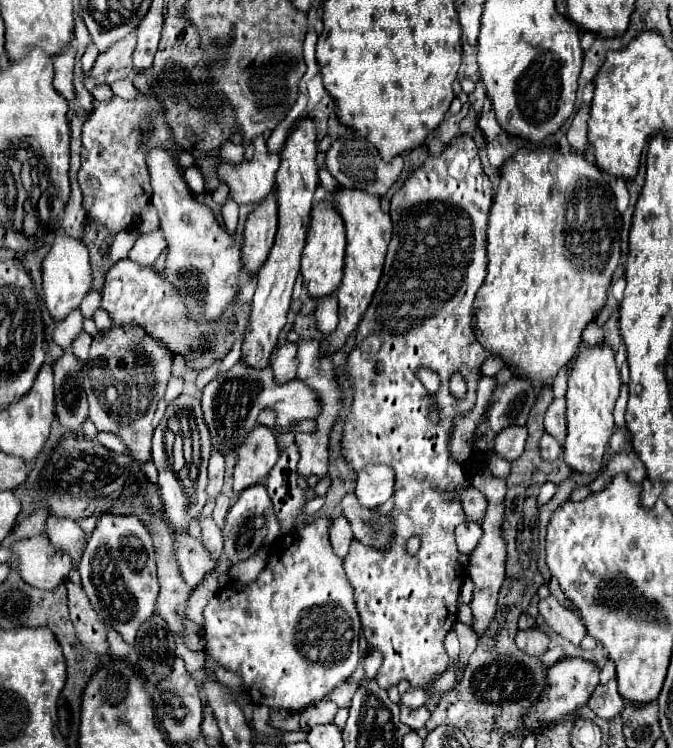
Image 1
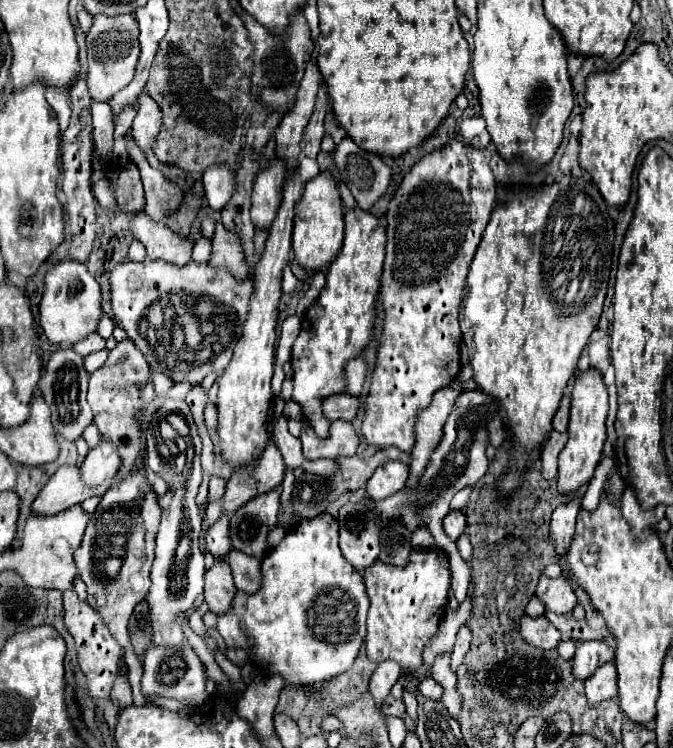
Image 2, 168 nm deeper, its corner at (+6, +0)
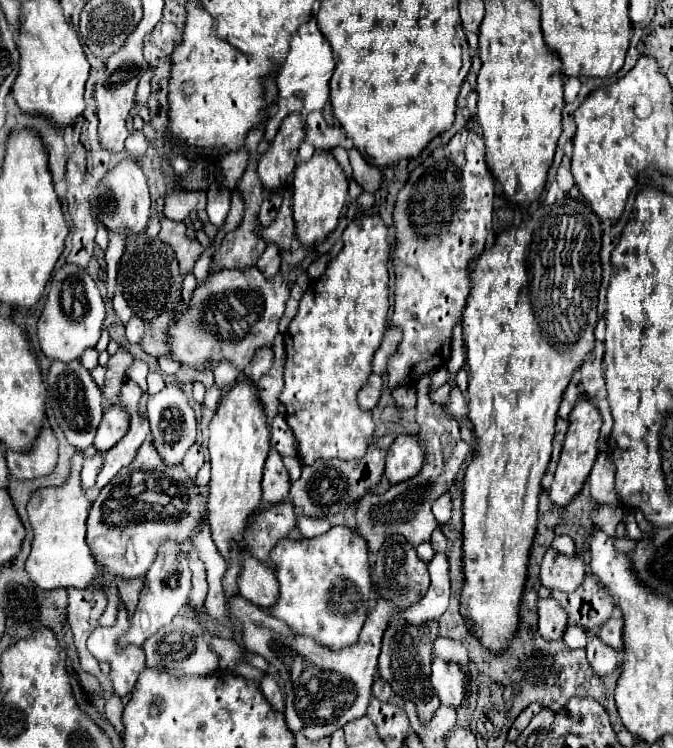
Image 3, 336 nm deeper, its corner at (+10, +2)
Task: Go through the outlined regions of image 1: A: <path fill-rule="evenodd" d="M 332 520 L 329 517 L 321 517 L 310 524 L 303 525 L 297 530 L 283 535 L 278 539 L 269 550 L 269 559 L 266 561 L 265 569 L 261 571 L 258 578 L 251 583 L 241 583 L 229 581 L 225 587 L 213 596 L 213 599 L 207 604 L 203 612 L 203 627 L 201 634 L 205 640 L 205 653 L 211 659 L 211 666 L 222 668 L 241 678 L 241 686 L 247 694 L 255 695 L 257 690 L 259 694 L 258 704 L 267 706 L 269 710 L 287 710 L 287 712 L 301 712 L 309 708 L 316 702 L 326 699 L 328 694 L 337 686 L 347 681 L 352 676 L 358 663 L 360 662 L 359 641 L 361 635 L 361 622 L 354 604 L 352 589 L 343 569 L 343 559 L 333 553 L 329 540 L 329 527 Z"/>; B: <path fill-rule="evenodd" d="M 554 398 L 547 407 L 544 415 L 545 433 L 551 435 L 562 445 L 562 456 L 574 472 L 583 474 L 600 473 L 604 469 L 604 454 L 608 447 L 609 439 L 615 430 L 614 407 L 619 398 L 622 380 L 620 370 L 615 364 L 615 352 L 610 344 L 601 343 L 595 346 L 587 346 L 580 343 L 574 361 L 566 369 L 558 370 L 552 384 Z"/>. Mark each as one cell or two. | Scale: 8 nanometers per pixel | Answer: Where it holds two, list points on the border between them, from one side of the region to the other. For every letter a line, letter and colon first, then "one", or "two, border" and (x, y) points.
A: one
B: two, border (567, 368), (564, 395), (566, 432), (563, 444)

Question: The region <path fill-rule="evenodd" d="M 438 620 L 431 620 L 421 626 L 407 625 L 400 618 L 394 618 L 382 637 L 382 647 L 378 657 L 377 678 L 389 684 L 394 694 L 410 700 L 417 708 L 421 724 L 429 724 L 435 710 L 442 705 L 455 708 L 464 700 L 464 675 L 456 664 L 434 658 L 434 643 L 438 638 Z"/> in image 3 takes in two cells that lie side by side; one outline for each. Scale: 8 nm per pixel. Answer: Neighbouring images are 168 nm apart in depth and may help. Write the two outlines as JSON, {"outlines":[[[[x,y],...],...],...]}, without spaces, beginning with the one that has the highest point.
{"outlines":[[[[394,618],[382,637],[382,647],[378,657],[377,678],[389,684],[394,694],[410,700],[417,708],[417,716],[421,724],[429,724],[435,710],[441,705],[440,699],[431,685],[432,659],[434,659],[434,643],[438,638],[438,620],[431,620],[421,626],[407,625],[400,618]]],[[[439,658],[432,659],[431,685],[437,693],[441,705],[450,705],[455,708],[464,700],[464,675],[456,664],[448,663]]]]}

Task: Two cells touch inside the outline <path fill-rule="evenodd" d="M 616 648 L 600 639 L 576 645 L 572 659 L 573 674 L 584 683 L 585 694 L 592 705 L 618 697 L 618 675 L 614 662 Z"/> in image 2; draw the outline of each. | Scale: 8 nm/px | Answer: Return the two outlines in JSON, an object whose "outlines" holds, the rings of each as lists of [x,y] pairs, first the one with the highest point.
{"outlines":[[[[600,639],[581,642],[576,645],[575,659],[572,659],[573,674],[582,681],[589,678],[598,666],[614,660],[616,648],[607,646]]],[[[614,660],[598,666],[583,683],[588,702],[592,705],[618,697],[618,675]]]]}

